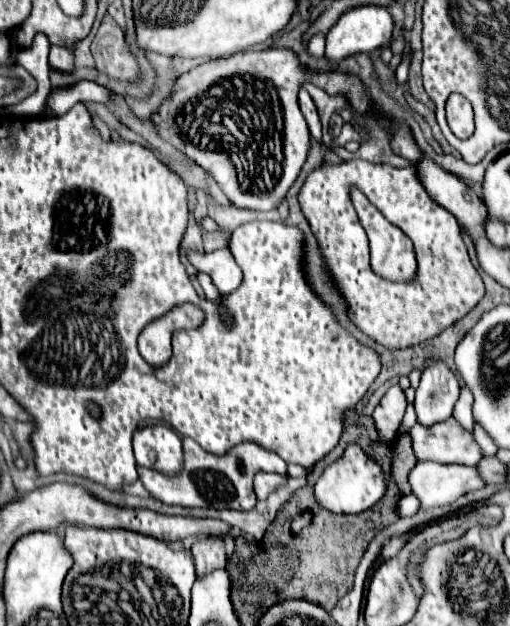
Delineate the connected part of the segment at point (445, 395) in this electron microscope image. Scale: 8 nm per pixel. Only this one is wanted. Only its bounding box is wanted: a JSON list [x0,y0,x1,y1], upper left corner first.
[415,362,459,426]

